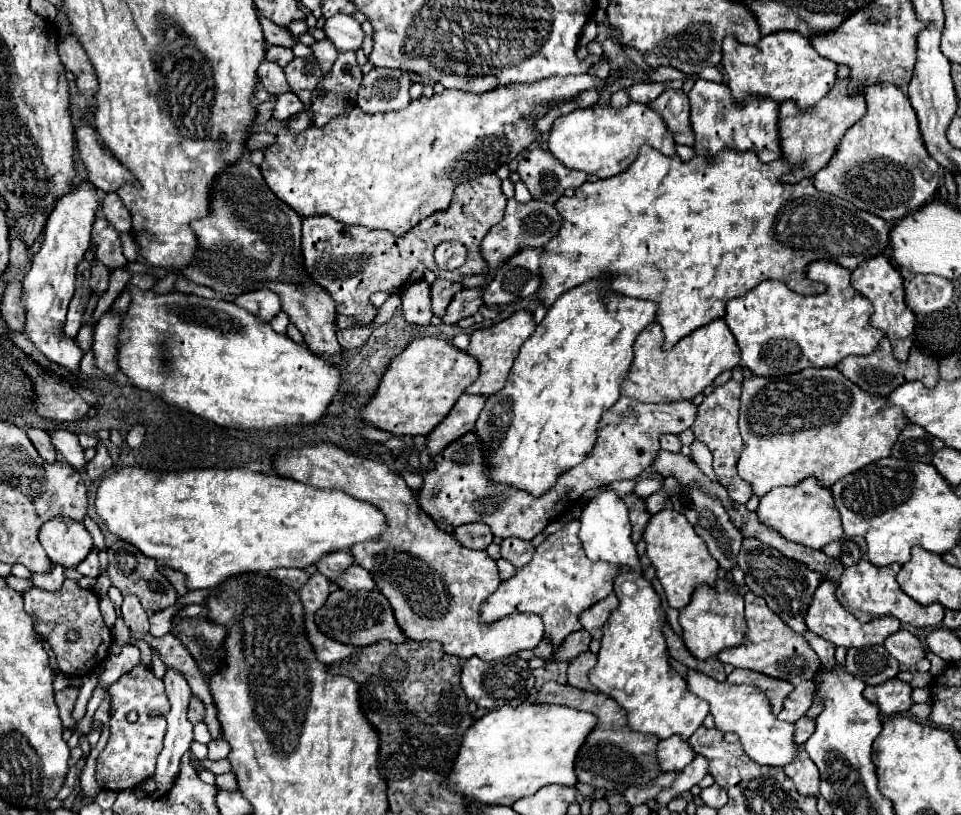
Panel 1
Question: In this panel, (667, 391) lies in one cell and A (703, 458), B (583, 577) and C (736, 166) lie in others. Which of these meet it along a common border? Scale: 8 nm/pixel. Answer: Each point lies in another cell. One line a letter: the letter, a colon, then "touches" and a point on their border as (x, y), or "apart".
A: apart
B: apart
C: touches (685, 335)

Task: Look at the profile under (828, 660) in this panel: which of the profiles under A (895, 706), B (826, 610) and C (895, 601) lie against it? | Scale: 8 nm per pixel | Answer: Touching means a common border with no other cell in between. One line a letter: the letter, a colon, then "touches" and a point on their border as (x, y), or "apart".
A: apart
B: touches (823, 638)
C: apart

